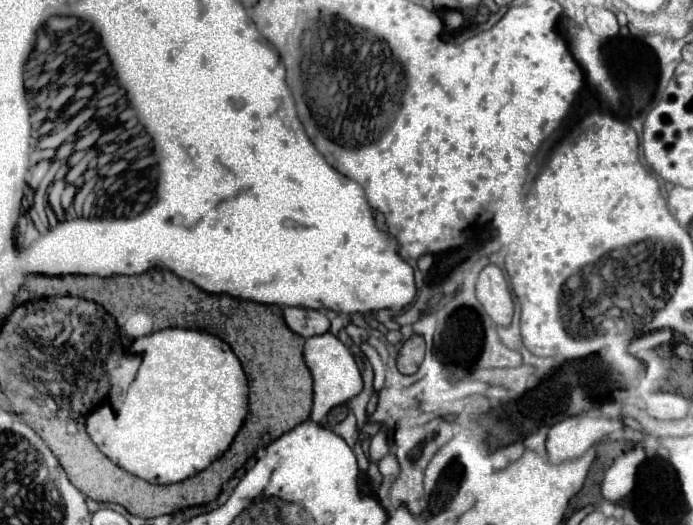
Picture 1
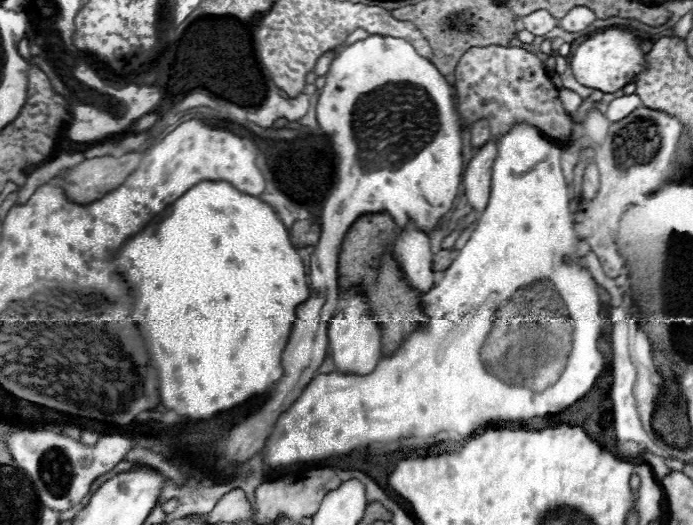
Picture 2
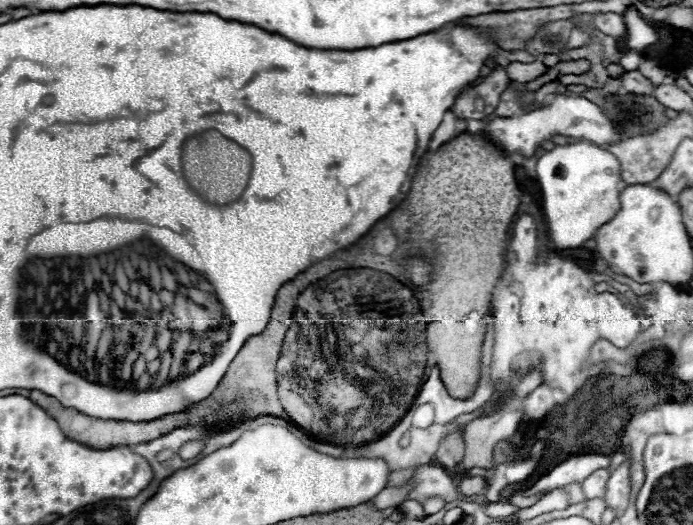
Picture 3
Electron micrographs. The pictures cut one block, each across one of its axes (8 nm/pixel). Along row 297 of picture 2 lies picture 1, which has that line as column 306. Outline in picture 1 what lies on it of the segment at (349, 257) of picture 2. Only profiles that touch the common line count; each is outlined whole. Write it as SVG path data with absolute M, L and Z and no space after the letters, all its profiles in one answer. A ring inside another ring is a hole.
M150 270L140 276L112 276L106 280L98 276L36 276L26 286L26 292L28 294L24 296L28 300L52 296L86 298L100 304L118 322L122 322L120 318L124 318L128 312L144 310L154 318L154 330L172 326L196 328L230 344L234 354L240 358L250 384L250 416L236 434L230 446L232 452L250 448L246 446L246 440L254 444L254 438L260 438L264 432L270 434L270 440L276 440L310 418L312 376L302 356L304 338L288 330L278 306L244 302L228 294L208 294L168 270Z

